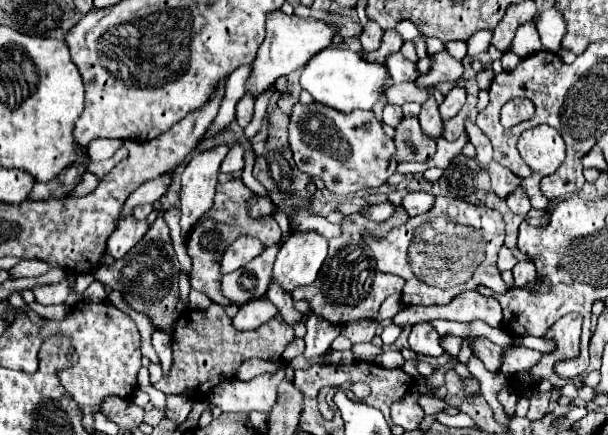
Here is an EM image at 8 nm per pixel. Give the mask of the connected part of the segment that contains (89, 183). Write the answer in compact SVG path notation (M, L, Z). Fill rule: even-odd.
M82 174L82 180L80 180L80 184L68 194L68 196L72 196L72 198L78 198L78 196L88 196L94 188L96 188L96 184L98 184L98 178L96 176L92 176L92 174Z

